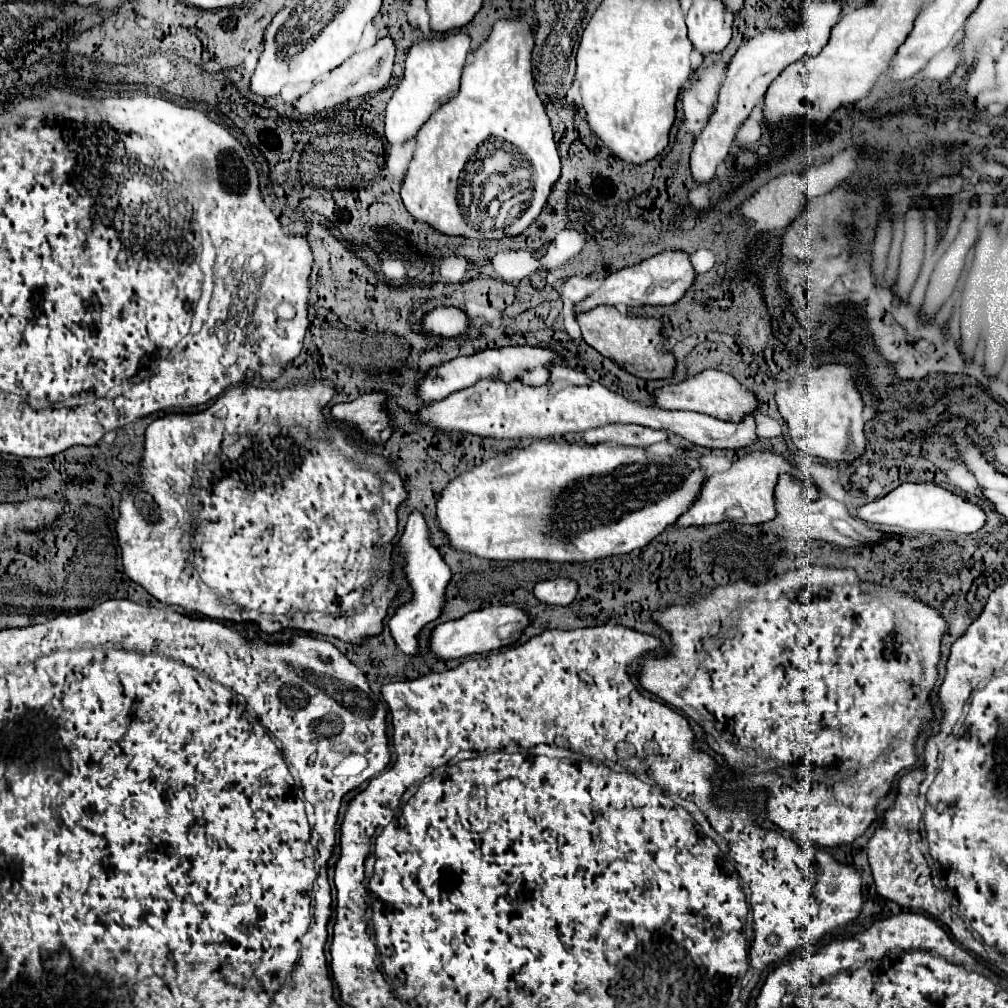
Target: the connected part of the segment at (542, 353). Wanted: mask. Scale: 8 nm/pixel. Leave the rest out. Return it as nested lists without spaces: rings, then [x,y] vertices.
[[[506,346],[506,348],[496,348],[496,350],[484,350],[474,356],[460,356],[446,364],[434,366],[430,370],[430,376],[418,384],[418,392],[424,402],[436,402],[450,396],[456,390],[468,388],[470,384],[474,384],[474,380],[480,380],[486,376],[498,376],[502,380],[512,380],[514,376],[522,376],[522,380],[526,380],[528,384],[544,384],[548,362],[564,364],[564,360],[548,348],[544,350],[544,348],[534,348],[534,346]]]

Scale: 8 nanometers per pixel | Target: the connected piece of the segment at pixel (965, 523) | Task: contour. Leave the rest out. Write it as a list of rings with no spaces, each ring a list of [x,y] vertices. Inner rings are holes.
[[[902,484],[896,490],[892,490],[888,496],[860,506],[858,516],[864,522],[900,526],[904,530],[914,530],[914,532],[948,530],[948,532],[956,532],[956,534],[978,532],[988,520],[988,516],[984,514],[984,510],[978,504],[966,502],[964,498],[960,498],[936,484]]]

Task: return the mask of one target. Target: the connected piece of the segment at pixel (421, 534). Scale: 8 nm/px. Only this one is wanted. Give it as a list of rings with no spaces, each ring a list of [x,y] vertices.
[[[414,510],[408,518],[408,524],[406,524],[406,530],[400,538],[400,544],[398,544],[398,550],[404,554],[406,558],[406,576],[408,576],[408,582],[414,590],[414,598],[412,602],[400,606],[396,610],[396,614],[390,618],[388,626],[390,626],[390,632],[398,644],[398,648],[408,654],[408,656],[420,656],[420,648],[418,648],[418,634],[422,632],[422,628],[428,624],[428,622],[434,622],[442,610],[444,610],[444,604],[446,604],[446,586],[452,578],[450,574],[450,568],[448,564],[442,560],[438,548],[430,542],[430,530],[426,526],[426,518],[420,510]]]

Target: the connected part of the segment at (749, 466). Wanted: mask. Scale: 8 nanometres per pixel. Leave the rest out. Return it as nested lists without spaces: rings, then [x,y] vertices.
[[[752,450],[738,458],[728,472],[712,474],[706,478],[700,498],[694,502],[694,506],[680,516],[680,520],[674,524],[678,528],[686,526],[704,526],[704,524],[718,524],[724,520],[734,520],[742,524],[764,524],[776,516],[776,504],[774,504],[774,488],[780,474],[788,474],[794,480],[798,480],[804,488],[804,500],[818,500],[818,486],[816,480],[808,474],[798,470],[796,464],[786,460],[784,456],[778,456],[770,450]]]

